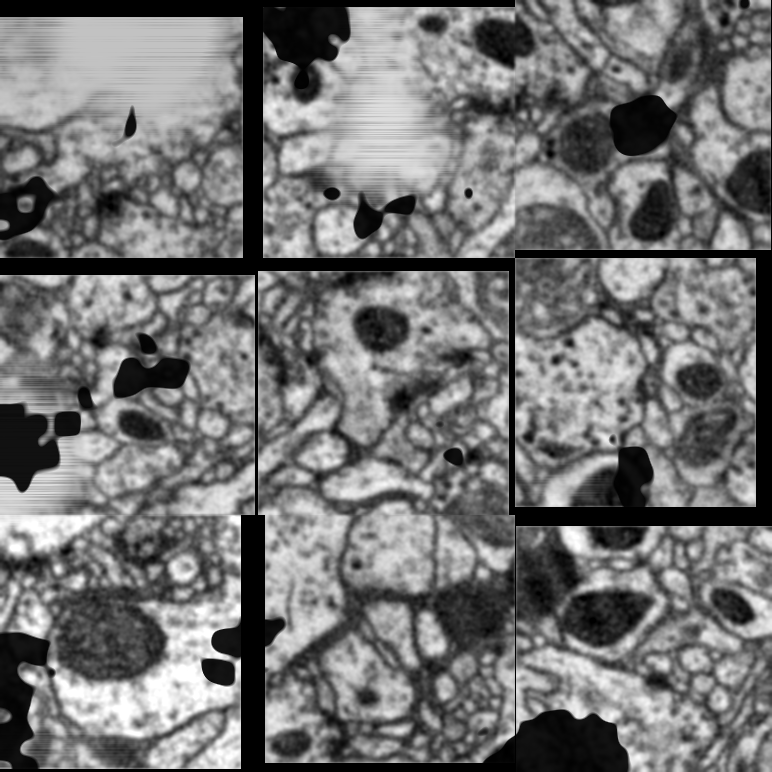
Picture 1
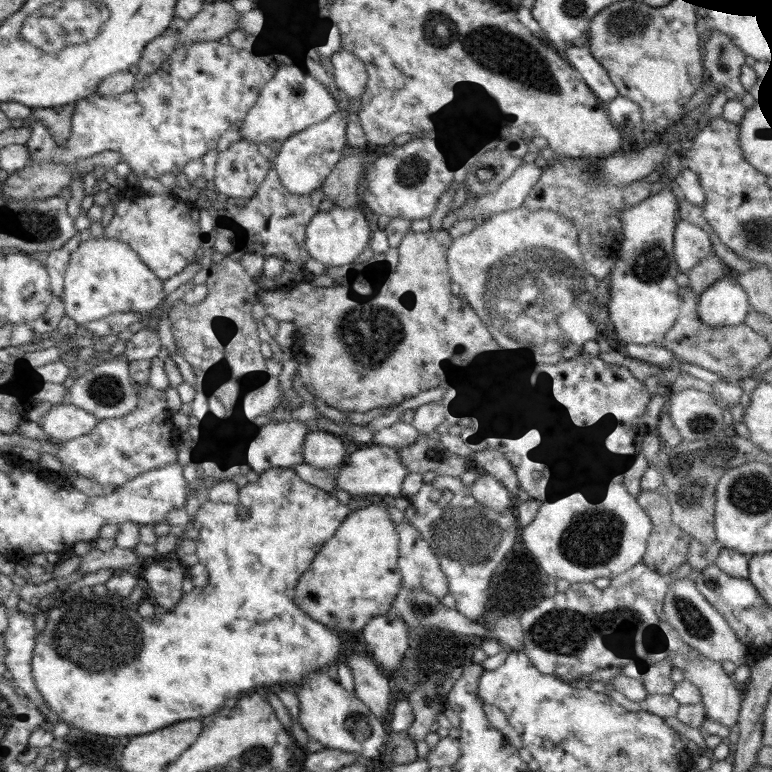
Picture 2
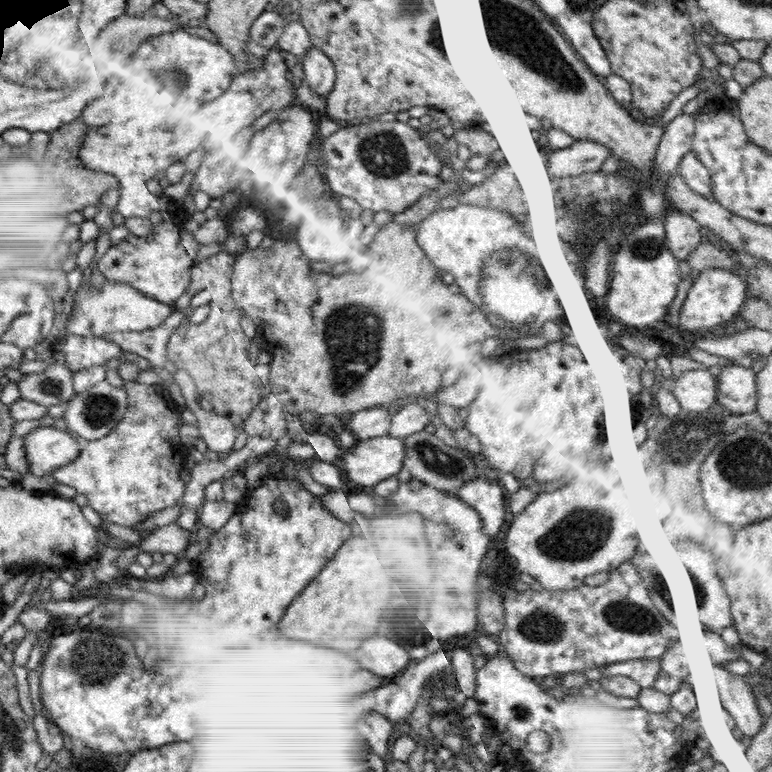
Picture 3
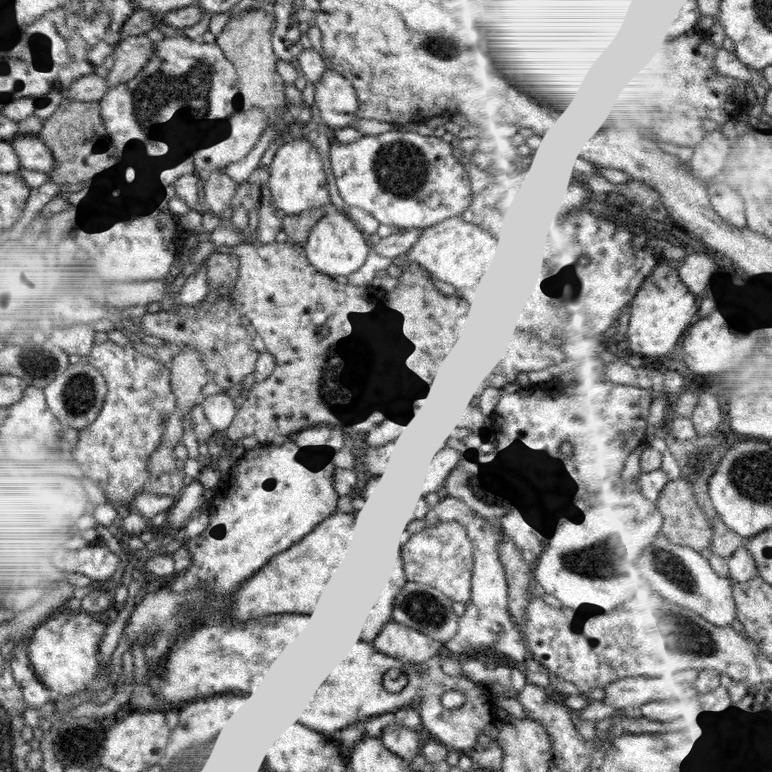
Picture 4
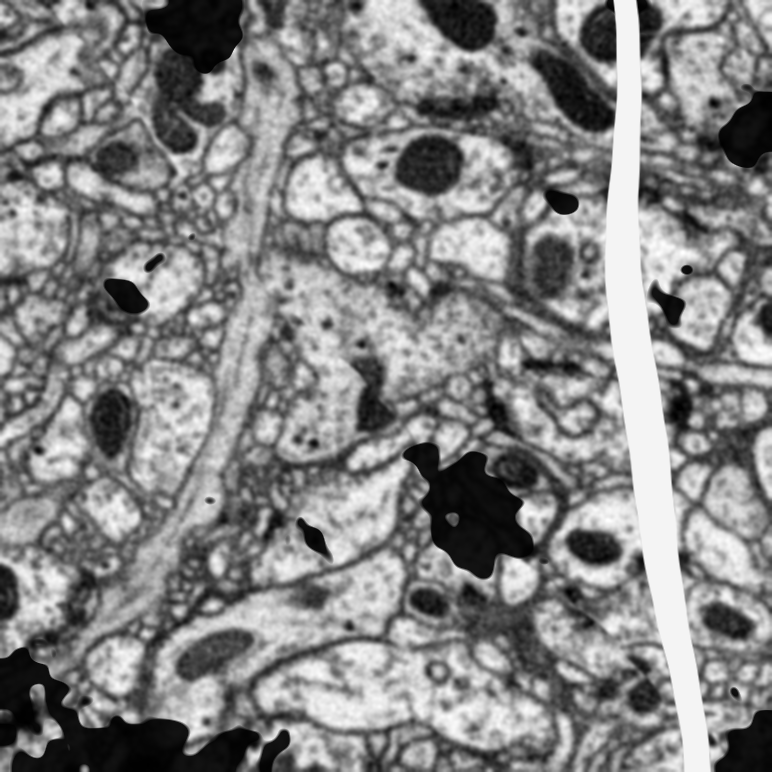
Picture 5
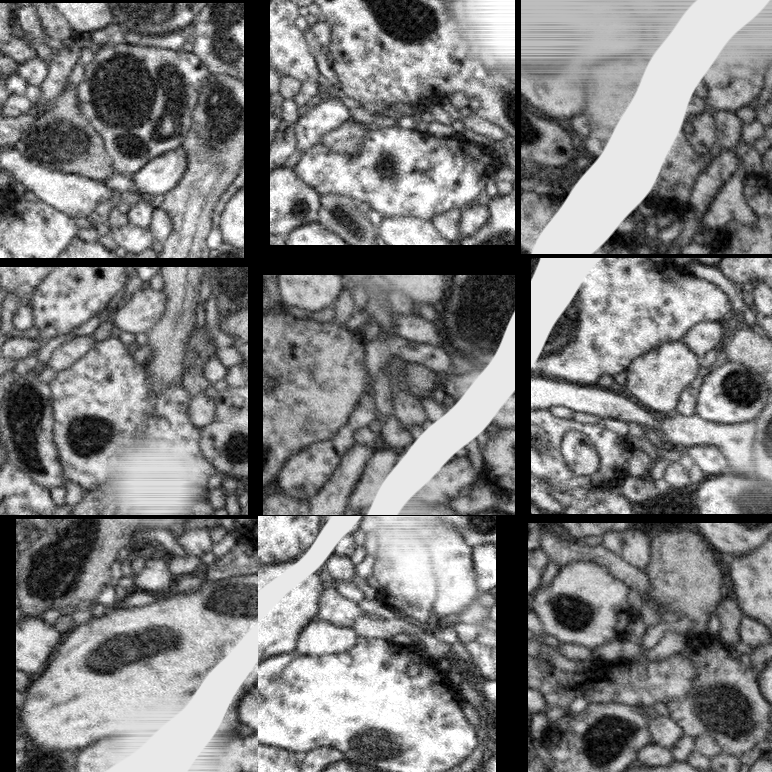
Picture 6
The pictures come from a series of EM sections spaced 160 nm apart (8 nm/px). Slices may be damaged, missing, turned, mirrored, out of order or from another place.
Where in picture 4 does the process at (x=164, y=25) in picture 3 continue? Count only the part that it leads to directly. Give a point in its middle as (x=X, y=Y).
(x=134, y=52)

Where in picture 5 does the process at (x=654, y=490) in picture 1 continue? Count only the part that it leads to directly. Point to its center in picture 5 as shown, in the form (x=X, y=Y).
(x=731, y=500)

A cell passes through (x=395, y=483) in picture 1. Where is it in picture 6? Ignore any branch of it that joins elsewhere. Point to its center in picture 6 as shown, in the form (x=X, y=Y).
(x=441, y=484)

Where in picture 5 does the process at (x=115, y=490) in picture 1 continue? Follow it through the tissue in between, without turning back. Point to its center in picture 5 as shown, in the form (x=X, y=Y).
(x=177, y=402)

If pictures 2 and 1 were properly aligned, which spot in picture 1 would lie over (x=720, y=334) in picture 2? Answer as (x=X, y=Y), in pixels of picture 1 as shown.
(x=713, y=288)

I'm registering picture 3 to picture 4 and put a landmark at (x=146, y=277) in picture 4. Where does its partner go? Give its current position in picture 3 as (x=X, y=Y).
(x=156, y=300)

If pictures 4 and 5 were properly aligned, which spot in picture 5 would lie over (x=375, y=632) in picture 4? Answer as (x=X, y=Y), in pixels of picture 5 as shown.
(x=393, y=632)

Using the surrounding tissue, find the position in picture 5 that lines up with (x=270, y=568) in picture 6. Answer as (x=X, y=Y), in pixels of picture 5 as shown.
(x=354, y=565)

